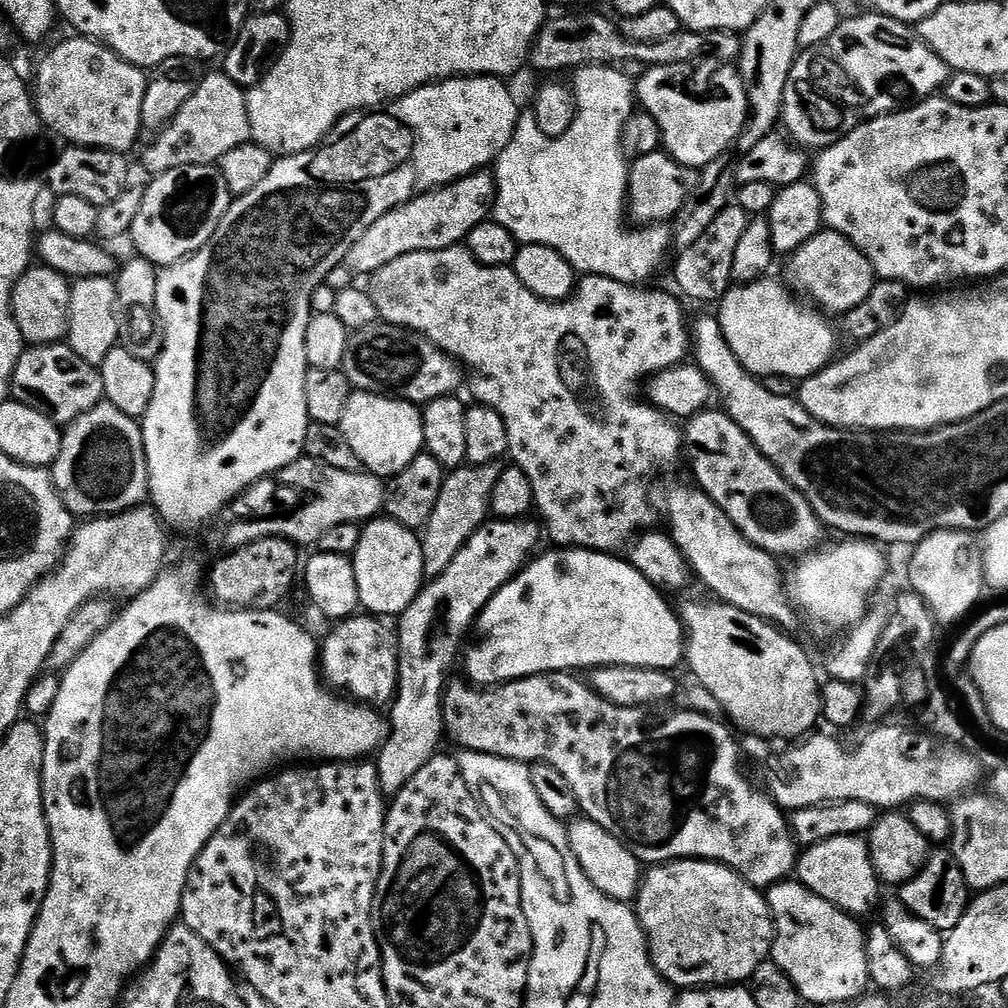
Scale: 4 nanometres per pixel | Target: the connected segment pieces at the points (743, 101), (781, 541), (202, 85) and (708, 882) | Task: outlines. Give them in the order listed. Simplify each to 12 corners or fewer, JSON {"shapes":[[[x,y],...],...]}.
{"shapes":[[[687,64],[649,67],[637,101],[663,151],[703,170],[745,135],[748,91],[720,66],[691,92]],[[723,410],[682,435],[700,491],[754,546],[803,557],[826,532]],[[209,71],[144,152],[151,174],[252,140],[245,89]],[[714,860],[643,873],[634,911],[676,990],[772,954],[765,893]]]}

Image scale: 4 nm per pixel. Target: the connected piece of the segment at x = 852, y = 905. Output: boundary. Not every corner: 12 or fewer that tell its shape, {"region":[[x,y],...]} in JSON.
{"region":[[867,839],[805,847],[799,883],[856,918],[882,891]]}

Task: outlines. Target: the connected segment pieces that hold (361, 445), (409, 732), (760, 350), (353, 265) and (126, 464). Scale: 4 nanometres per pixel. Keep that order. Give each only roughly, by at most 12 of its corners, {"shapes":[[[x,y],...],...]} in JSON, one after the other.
{"shapes":[[[353,391],[339,428],[363,471],[397,476],[425,451],[421,409]],[[489,519],[398,617],[385,797],[445,739],[464,635],[537,551],[535,519]],[[772,279],[729,288],[718,319],[757,378],[832,363],[823,311]],[[473,172],[378,218],[346,267],[368,278],[411,252],[463,245],[491,217]],[[107,402],[63,429],[50,471],[80,518],[149,499],[143,427]]]}

